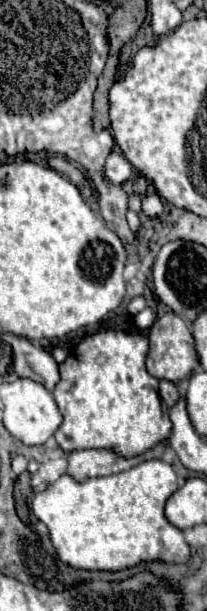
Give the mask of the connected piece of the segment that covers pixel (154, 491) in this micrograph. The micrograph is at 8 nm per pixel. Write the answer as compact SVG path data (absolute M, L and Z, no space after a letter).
M152 458L126 472L86 482L76 482L64 474L44 492L36 494L32 512L48 526L60 560L72 568L118 572L142 562L186 564L190 560L190 546L184 540L184 532L164 516L164 504L176 488L174 468Z

